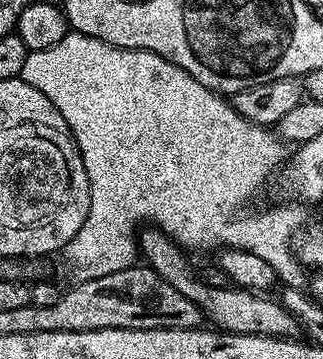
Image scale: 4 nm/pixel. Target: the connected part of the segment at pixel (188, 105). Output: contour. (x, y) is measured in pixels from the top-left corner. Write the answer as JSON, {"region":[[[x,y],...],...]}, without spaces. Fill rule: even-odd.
{"region":[[[70,30],[69,34],[63,37],[63,41],[59,41],[59,45],[51,45],[51,49],[30,51],[27,61],[23,61],[23,69],[19,78],[27,81],[27,85],[35,85],[35,89],[39,89],[39,93],[43,93],[43,97],[47,97],[47,101],[51,101],[51,105],[55,105],[55,109],[59,109],[63,121],[69,126],[69,133],[72,135],[74,143],[77,144],[77,151],[81,154],[83,161],[83,169],[87,173],[87,181],[89,182],[87,221],[83,221],[79,233],[75,233],[75,237],[71,237],[71,241],[67,241],[67,245],[59,252],[60,258],[65,258],[65,264],[62,265],[61,271],[69,278],[70,284],[95,281],[95,277],[107,277],[107,273],[115,273],[134,266],[139,259],[137,246],[139,228],[142,225],[152,225],[158,231],[167,233],[167,237],[186,252],[213,251],[212,253],[217,253],[226,247],[243,249],[243,253],[255,253],[255,257],[263,257],[263,261],[267,261],[267,265],[271,265],[271,269],[285,287],[304,288],[306,286],[306,268],[302,266],[295,254],[295,240],[307,223],[305,220],[306,208],[296,201],[286,202],[286,207],[269,207],[266,211],[249,211],[248,207],[248,203],[253,199],[253,194],[268,181],[269,174],[273,170],[274,174],[284,164],[287,158],[286,144],[270,128],[256,127],[254,123],[243,118],[233,108],[232,102],[226,96],[199,85],[199,81],[195,81],[195,77],[191,77],[191,73],[187,73],[179,65],[175,65],[155,53],[107,45],[95,37],[87,37],[74,30]]]}

